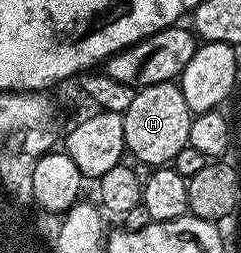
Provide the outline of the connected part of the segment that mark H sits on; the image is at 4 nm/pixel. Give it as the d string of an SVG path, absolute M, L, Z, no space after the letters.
M178 81L149 84L130 95L127 107L122 107L124 120L124 144L126 153L136 162L144 162L154 168L174 163L177 152L187 146L192 113L185 104L185 92Z

